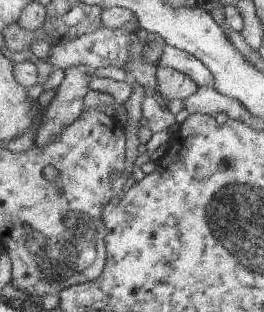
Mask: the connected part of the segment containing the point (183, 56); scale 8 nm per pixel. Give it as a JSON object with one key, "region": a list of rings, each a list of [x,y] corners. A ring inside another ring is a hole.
{"region":[[[165,44],[158,60],[159,66],[177,69],[188,74],[200,88],[204,86],[213,87],[214,85],[213,73],[206,67],[206,64],[186,50]]]}

